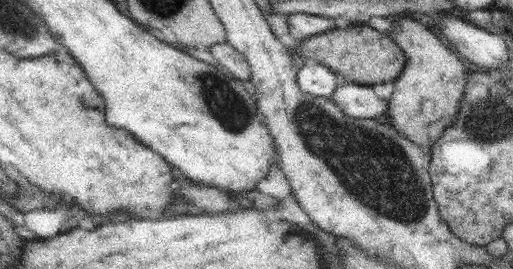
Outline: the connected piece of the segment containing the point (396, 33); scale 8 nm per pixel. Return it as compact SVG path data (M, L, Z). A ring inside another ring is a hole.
M416 16L400 18L389 34L405 58L387 103L390 125L429 152L429 147L443 130L448 129L459 111L470 66L434 35L429 27L419 23Z

